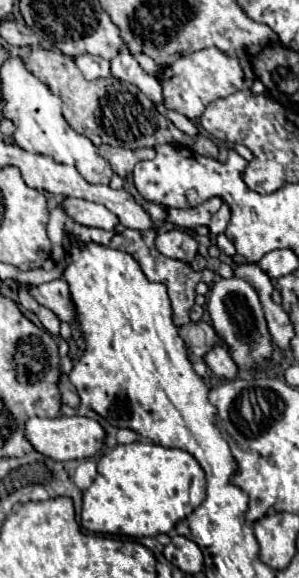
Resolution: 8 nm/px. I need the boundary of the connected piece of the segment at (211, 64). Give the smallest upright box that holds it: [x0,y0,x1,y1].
[160,47,255,119]

